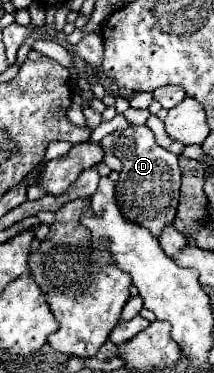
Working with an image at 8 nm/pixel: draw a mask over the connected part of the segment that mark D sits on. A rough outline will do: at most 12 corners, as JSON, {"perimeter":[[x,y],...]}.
{"perimeter":[[148,126],[104,136],[116,198],[154,236],[176,216],[178,156]]}

